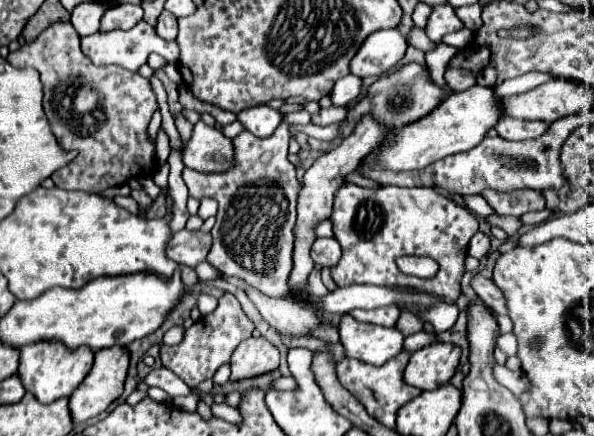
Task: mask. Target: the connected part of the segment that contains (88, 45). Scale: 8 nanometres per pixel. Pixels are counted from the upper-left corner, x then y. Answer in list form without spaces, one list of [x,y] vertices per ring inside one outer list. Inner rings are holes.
[[[143,20],[137,26],[133,26],[131,30],[127,30],[127,32],[125,30],[113,30],[113,32],[97,32],[97,34],[91,34],[91,36],[83,36],[81,38],[81,48],[91,58],[91,62],[95,66],[117,64],[117,66],[127,68],[131,72],[137,72],[147,62],[151,52],[163,56],[171,64],[177,64],[177,58],[179,58],[179,46],[175,42],[165,42],[163,38],[159,38],[155,28],[149,26]]]

